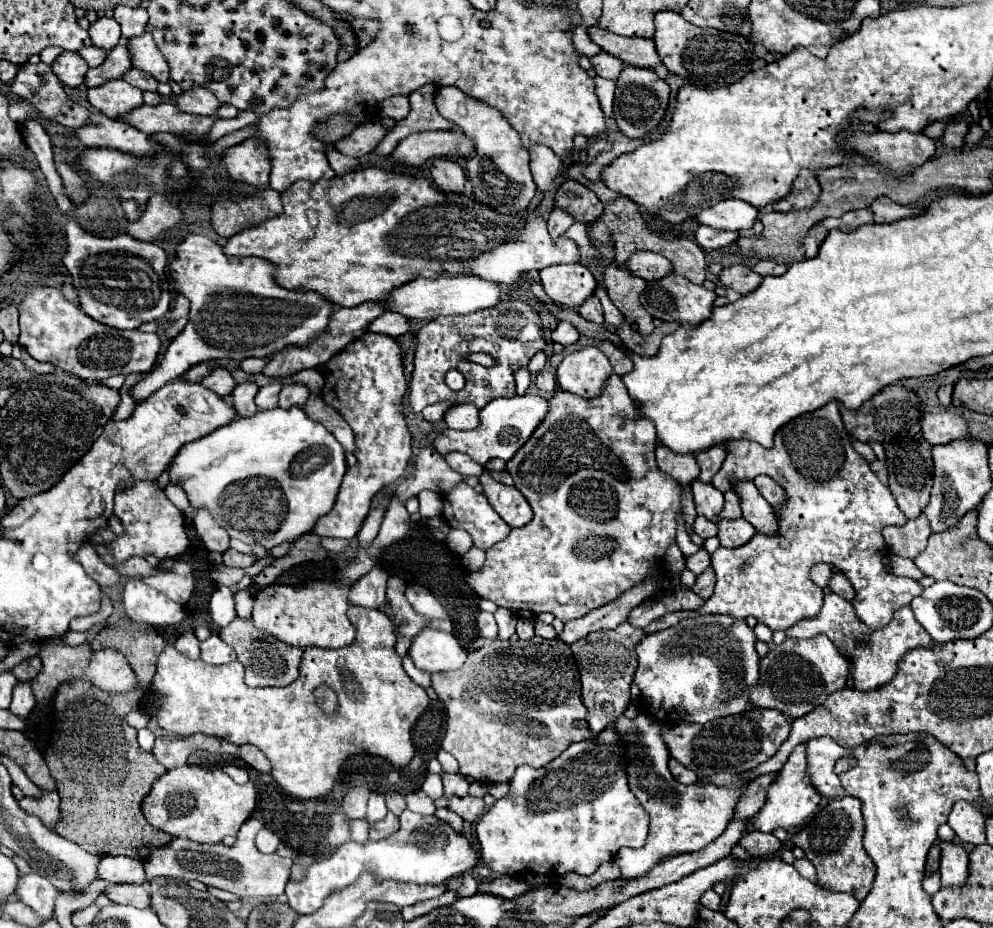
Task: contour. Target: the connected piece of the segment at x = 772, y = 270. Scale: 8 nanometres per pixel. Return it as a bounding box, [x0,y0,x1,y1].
[754,261,788,277]

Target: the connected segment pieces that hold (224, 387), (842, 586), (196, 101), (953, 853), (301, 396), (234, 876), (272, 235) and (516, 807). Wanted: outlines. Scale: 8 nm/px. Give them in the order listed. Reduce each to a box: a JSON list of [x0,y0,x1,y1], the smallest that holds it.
[[202,369,236,397],[828,573,854,601],[176,87,220,115],[940,841,968,887],[280,385,310,409],[144,817,290,899],[222,167,580,307],[476,727,648,875]]

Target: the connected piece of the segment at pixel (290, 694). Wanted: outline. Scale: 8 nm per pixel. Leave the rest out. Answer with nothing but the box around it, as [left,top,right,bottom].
[150,607,430,801]

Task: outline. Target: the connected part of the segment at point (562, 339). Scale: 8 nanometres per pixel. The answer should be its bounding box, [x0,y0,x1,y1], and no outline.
[552,321,580,347]

